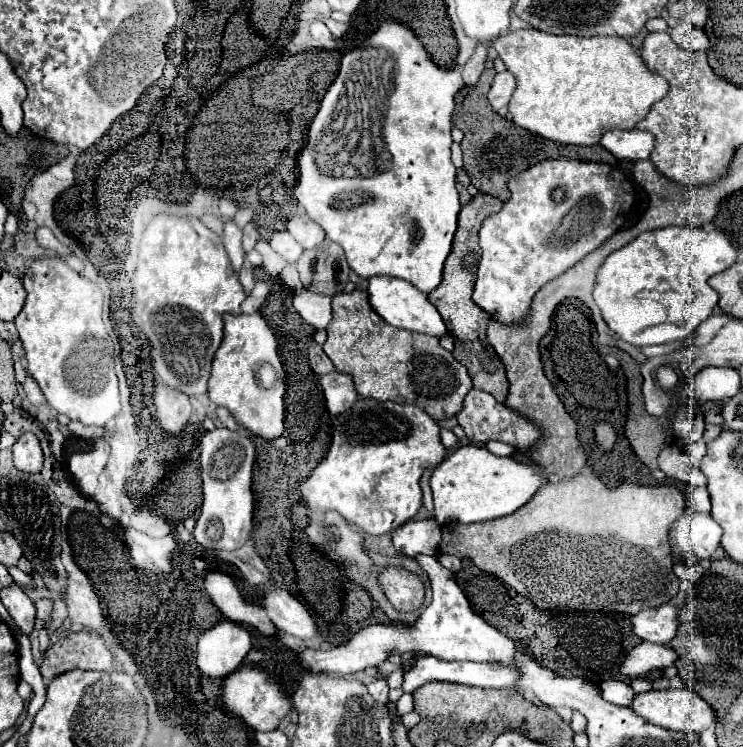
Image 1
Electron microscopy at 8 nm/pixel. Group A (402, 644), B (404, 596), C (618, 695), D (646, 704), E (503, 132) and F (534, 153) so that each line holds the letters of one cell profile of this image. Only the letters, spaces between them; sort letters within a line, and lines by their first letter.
A
B
C
D
E F

